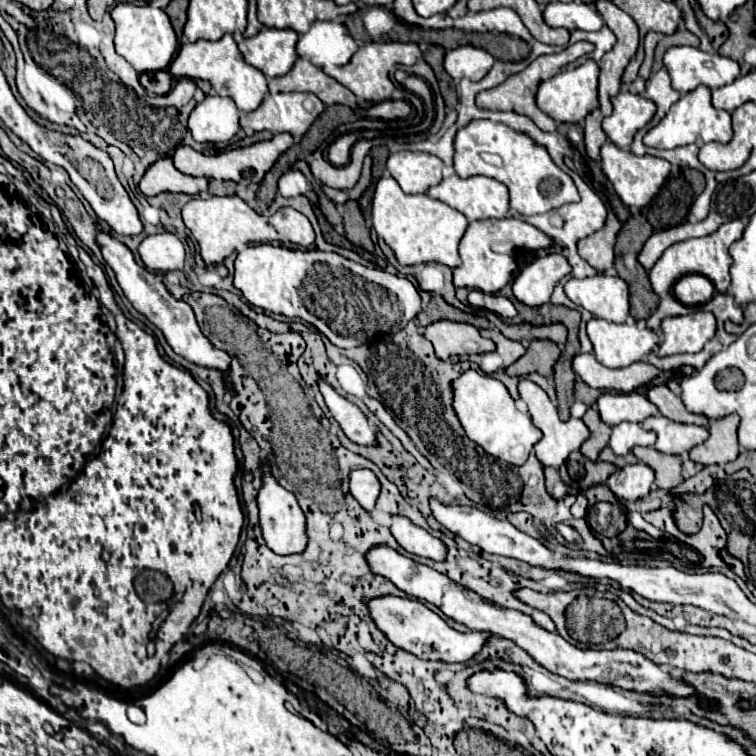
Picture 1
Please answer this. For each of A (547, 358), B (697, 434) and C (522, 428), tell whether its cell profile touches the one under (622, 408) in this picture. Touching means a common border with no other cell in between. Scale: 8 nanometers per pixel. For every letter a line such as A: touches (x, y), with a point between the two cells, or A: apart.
A: apart
B: touches (648, 416)
C: apart

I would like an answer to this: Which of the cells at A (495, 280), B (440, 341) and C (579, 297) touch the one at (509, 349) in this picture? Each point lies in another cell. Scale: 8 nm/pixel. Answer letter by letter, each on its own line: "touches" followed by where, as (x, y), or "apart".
A: apart
B: touches (488, 338)
C: apart

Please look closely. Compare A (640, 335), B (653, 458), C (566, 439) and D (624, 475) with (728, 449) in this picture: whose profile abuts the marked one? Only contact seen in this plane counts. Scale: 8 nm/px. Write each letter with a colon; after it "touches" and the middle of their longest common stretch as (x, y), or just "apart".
A: apart
B: touches (694, 461)
C: apart
D: apart

